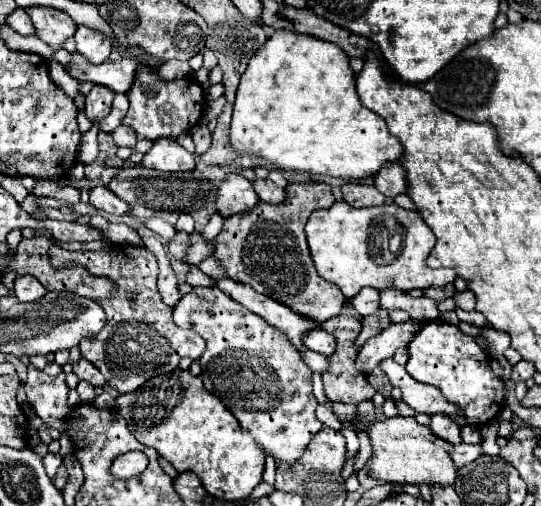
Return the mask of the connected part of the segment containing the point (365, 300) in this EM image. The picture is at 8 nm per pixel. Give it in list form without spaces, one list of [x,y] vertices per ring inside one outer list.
[[[362,290],[350,302],[362,316],[370,316],[378,310],[378,294],[380,294],[378,290]]]

